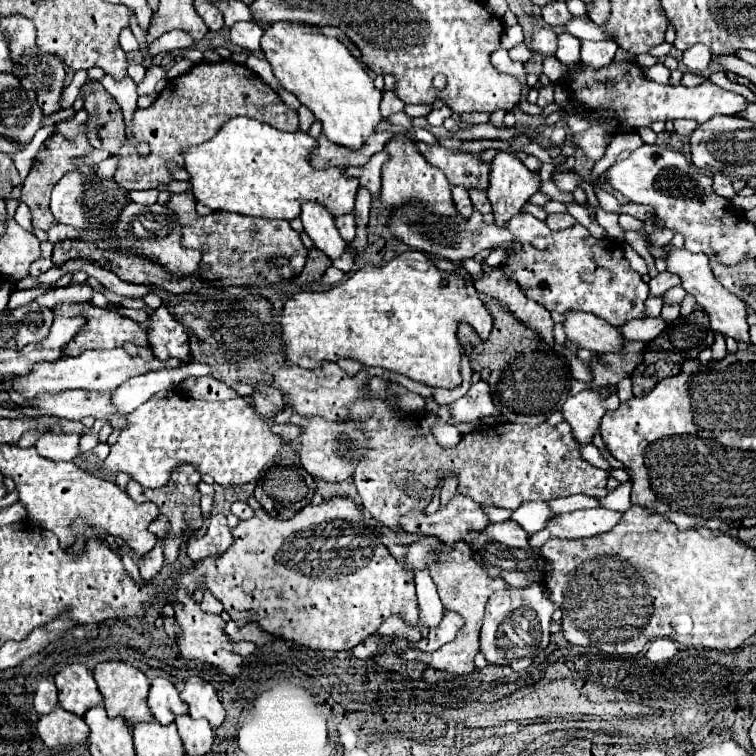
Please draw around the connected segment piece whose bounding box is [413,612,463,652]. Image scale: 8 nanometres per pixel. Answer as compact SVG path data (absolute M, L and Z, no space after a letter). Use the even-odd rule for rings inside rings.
M445 612L443 620L439 626L429 630L427 638L421 638L421 642L413 644L413 648L421 650L421 652L435 652L439 650L443 644L455 640L457 632L463 628L463 618L457 612Z

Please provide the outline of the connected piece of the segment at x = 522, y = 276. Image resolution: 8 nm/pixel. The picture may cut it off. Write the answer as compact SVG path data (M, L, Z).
M575 224L571 228L555 232L555 244L547 252L539 252L537 248L531 248L531 244L521 246L521 250L511 256L505 270L511 270L513 280L523 288L525 296L547 308L549 312L589 312L603 320L607 320L613 326L623 326L629 320L645 318L645 300L649 296L649 286L641 280L641 276L629 266L629 262L623 258L621 244L617 244L611 238L593 238L589 230L581 224Z

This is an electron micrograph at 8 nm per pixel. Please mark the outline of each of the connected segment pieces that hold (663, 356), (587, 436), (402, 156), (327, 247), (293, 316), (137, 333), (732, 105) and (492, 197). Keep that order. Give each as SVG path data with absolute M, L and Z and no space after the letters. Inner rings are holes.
M695 310L689 316L679 316L679 320L687 320L687 322L671 322L671 324L667 324L665 332L661 332L655 340L651 340L647 344L645 360L631 376L635 396L641 396L641 394L649 392L651 388L655 388L655 384L661 378L675 376L675 372L681 370L685 360L695 360L705 348L713 346L715 336L713 336L713 330L711 330L711 324L709 324L709 316L703 310Z
M585 390L581 394L569 396L561 412L565 420L571 424L575 440L579 444L591 444L605 412L617 408L619 408L619 398L615 392L611 392L609 398L603 398L597 396L597 392L593 390Z
M399 134L393 138L387 146L385 152L389 160L383 164L383 182L381 182L381 202L387 212L395 212L403 204L419 202L423 204L425 212L437 214L437 216L455 216L455 204L451 200L451 184L447 184L447 178L439 168L431 168L427 160L417 152L415 142L407 138L407 134Z
M303 204L301 222L305 226L307 236L313 240L315 248L325 252L331 260L341 258L347 242L339 236L335 228L335 218L327 212L327 208L319 208L319 204Z
M411 250L395 256L381 268L365 266L349 276L347 282L327 292L301 292L295 294L281 312L283 344L289 362L301 368L317 368L321 362L337 362L341 358L359 360L363 366L381 366L385 370L399 372L411 380L423 382L431 388L457 388L461 378L461 344L457 340L457 328L465 322L479 332L481 340L487 340L493 328L493 316L479 300L471 278L463 278L457 272L449 274L439 270L433 260L423 252Z
M63 302L53 308L55 314L59 316L85 316L85 326L71 338L69 344L63 346L65 356L79 356L79 352L85 350L105 350L105 348L121 348L125 342L131 342L135 346L145 346L149 348L147 340L147 330L143 330L135 320L121 316L117 310L107 310L107 308L97 308L89 302Z
M625 62L619 66L609 64L601 70L591 70L581 64L579 70L567 78L567 90L569 90L571 98L575 98L579 104L591 108L587 112L587 116L593 120L593 126L583 134L575 134L573 142L577 148L581 148L585 152L587 158L591 158L595 162L603 158L607 144L623 126L637 130L641 126L651 126L655 120L667 122L667 120L675 120L675 118L689 118L689 120L695 120L697 124L703 124L717 114L735 116L747 108L747 100L743 96L723 90L709 80L705 80L703 84L699 84L695 88L685 88L681 84L669 86L669 84L649 82L649 80L645 80L641 68L633 62ZM619 114L625 114L625 120L621 120Z
M505 152L493 158L489 180L487 196L497 226L507 226L507 222L521 212L523 204L541 188L541 176L529 172L517 156Z

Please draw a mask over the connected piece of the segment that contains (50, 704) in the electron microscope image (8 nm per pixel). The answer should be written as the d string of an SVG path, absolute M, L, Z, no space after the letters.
M41 680L37 686L37 694L35 694L35 710L37 714L49 714L59 706L57 700L57 686L53 680Z

